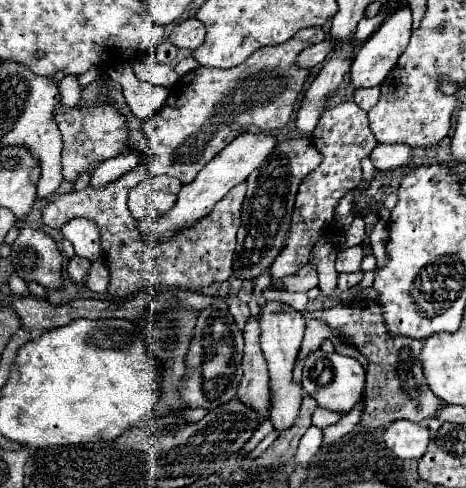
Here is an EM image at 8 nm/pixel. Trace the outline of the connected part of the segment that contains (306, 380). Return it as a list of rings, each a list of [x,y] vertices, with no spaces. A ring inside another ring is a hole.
[[[318,349],[318,351],[310,353],[306,357],[306,361],[304,361],[302,385],[304,385],[304,391],[310,397],[314,397],[320,407],[326,407],[326,409],[332,409],[332,411],[344,411],[346,413],[346,411],[350,411],[362,399],[362,391],[364,391],[364,367],[354,357],[346,357],[346,355],[340,355],[340,353],[328,355],[322,349]],[[326,367],[332,371],[332,381],[328,385],[320,385],[318,383],[318,375]]]

